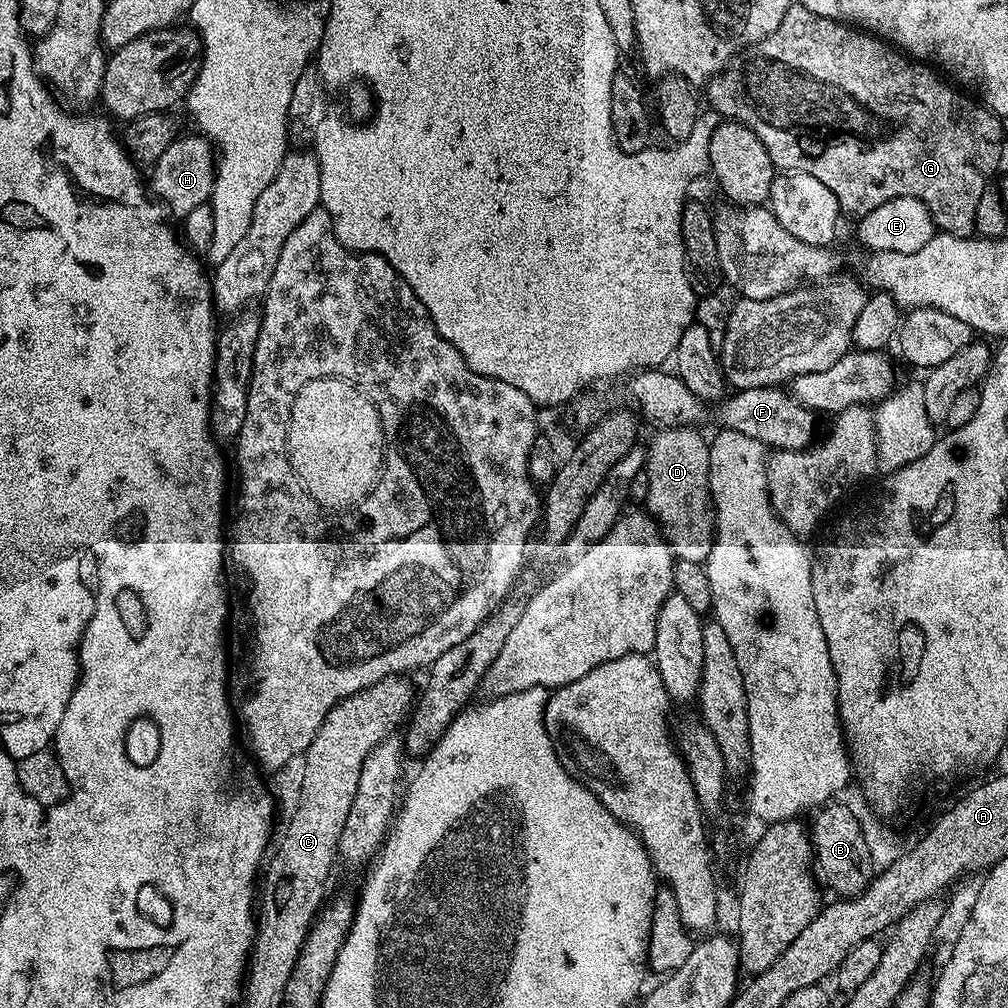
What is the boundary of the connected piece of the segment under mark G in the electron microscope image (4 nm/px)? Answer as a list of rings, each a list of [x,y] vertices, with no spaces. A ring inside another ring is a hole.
[[[799,2],[793,3],[786,10],[778,30],[770,34],[766,39],[751,45],[746,54],[741,55],[731,66],[724,69],[718,76],[712,77],[706,85],[711,111],[719,112],[721,117],[729,120],[737,120],[745,124],[766,146],[766,150],[772,159],[772,167],[777,170],[791,170],[793,172],[805,172],[824,186],[829,187],[834,198],[838,198],[841,213],[848,212],[853,218],[866,215],[870,210],[878,210],[882,202],[890,202],[894,198],[913,196],[918,198],[930,210],[932,221],[937,229],[949,232],[955,236],[971,236],[976,227],[976,211],[978,202],[982,198],[985,188],[989,187],[992,171],[1000,164],[1000,151],[1004,148],[1004,124],[1005,121],[993,114],[991,108],[984,107],[983,103],[971,100],[959,92],[959,87],[951,88],[949,81],[935,67],[921,62],[891,45],[886,40],[855,26],[849,26],[842,20],[827,20],[821,16],[815,16]]]

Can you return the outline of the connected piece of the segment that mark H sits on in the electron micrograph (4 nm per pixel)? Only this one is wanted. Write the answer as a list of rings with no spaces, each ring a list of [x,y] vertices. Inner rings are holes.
[[[181,135],[172,140],[170,146],[166,146],[166,150],[162,150],[162,154],[150,168],[150,172],[152,172],[151,195],[161,205],[168,204],[169,210],[177,218],[188,216],[190,210],[194,210],[194,206],[209,203],[212,199],[212,187],[216,181],[217,157],[214,155],[214,145],[207,136],[195,135]]]

